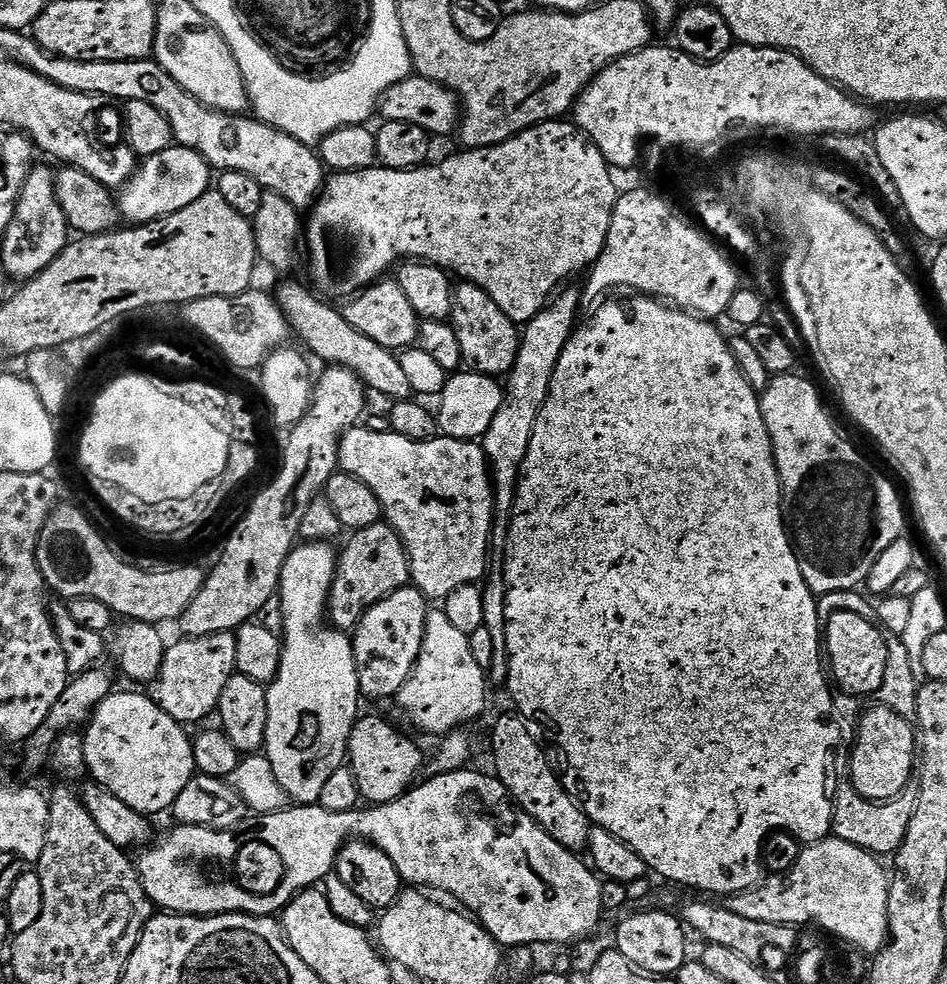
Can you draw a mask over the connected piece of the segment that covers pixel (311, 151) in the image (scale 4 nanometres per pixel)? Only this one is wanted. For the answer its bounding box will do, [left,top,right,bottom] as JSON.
[7,34,326,210]

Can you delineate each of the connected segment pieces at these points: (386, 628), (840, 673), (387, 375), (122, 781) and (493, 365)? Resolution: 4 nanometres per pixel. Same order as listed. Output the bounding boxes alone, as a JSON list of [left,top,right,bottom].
[[351,586,430,701],[824,611,889,699],[274,283,414,402],[83,690,196,814],[450,282,521,378]]

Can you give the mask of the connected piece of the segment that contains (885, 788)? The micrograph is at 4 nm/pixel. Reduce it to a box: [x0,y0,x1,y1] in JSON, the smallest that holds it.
[848,704,918,803]

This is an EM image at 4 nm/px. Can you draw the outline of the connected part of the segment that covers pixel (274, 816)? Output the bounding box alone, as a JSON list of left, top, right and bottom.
[138,766,606,950]

